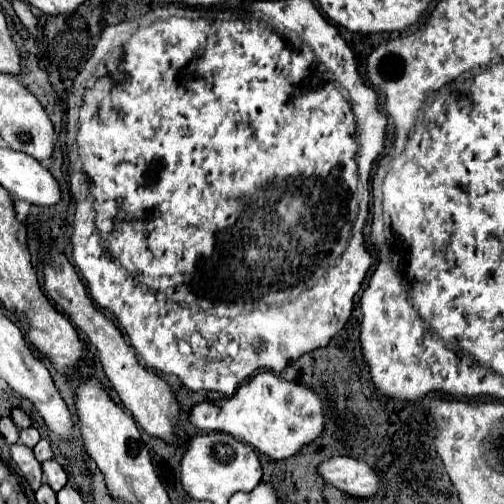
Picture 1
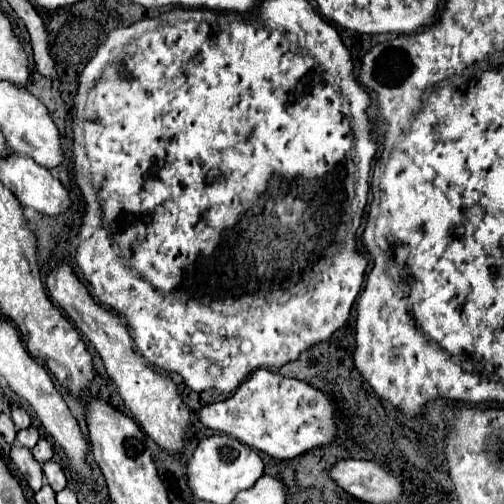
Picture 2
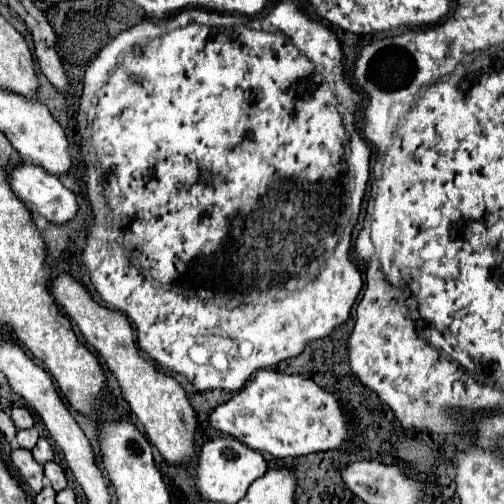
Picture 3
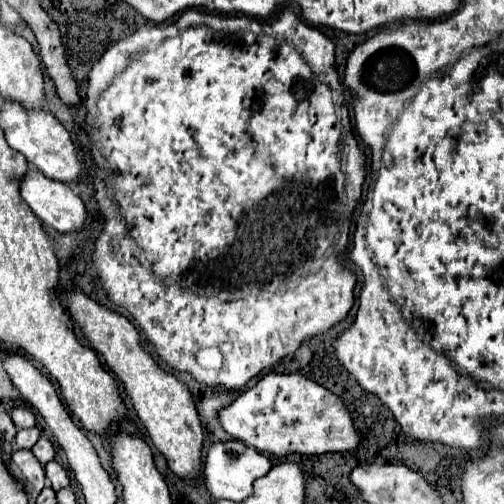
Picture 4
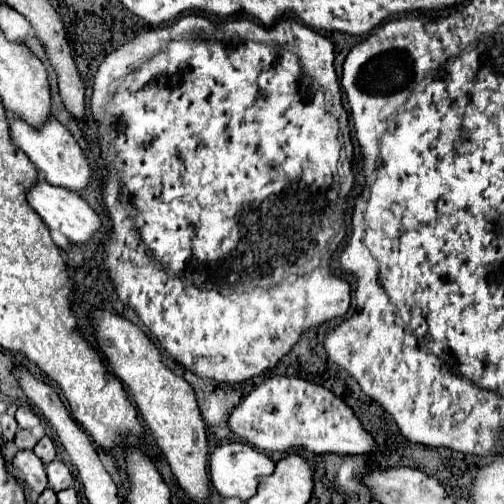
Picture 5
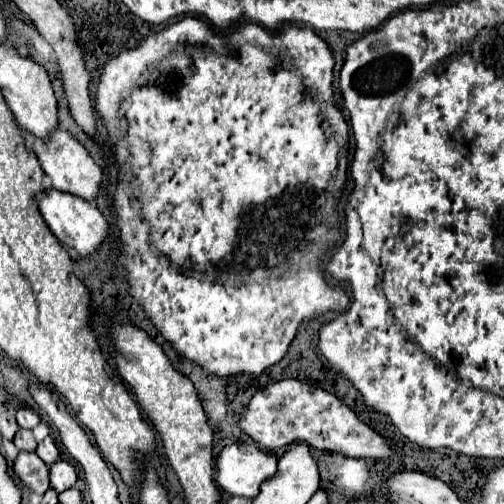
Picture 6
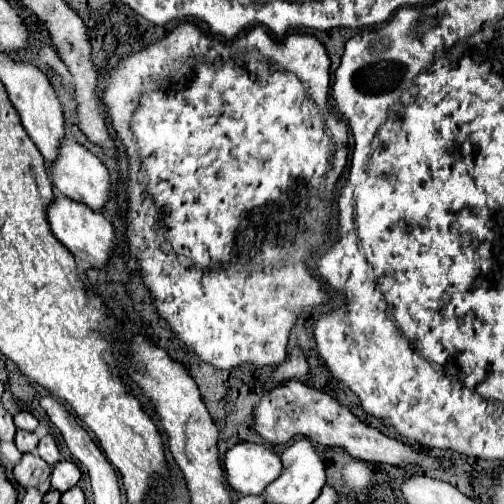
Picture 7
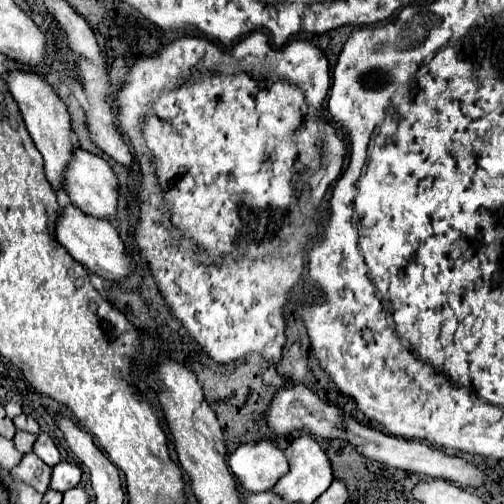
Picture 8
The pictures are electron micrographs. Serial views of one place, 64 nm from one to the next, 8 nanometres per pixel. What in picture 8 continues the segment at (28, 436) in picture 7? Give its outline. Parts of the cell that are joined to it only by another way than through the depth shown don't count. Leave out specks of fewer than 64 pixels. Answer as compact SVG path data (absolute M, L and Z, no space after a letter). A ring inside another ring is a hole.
M18 430L18 432L16 432L16 436L14 436L16 450L18 450L20 454L28 454L28 452L32 452L32 444L34 444L34 440L36 440L36 436L32 436L32 434L28 434L28 432Z

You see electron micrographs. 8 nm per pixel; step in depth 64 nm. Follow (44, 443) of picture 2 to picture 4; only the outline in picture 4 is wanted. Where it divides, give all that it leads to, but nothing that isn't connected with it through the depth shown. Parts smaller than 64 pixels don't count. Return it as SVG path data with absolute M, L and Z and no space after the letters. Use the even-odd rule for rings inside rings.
M40 436L40 440L34 444L32 452L42 464L46 464L46 462L50 462L54 458L54 446L52 446L52 442L46 436Z

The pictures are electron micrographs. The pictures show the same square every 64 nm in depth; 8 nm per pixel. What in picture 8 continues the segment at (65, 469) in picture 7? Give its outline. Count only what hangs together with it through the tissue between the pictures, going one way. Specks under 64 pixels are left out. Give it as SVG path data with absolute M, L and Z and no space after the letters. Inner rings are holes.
M60 462L52 468L52 482L50 482L50 488L56 490L56 492L66 492L74 486L78 486L80 482L80 468L76 464L70 464L70 462Z

